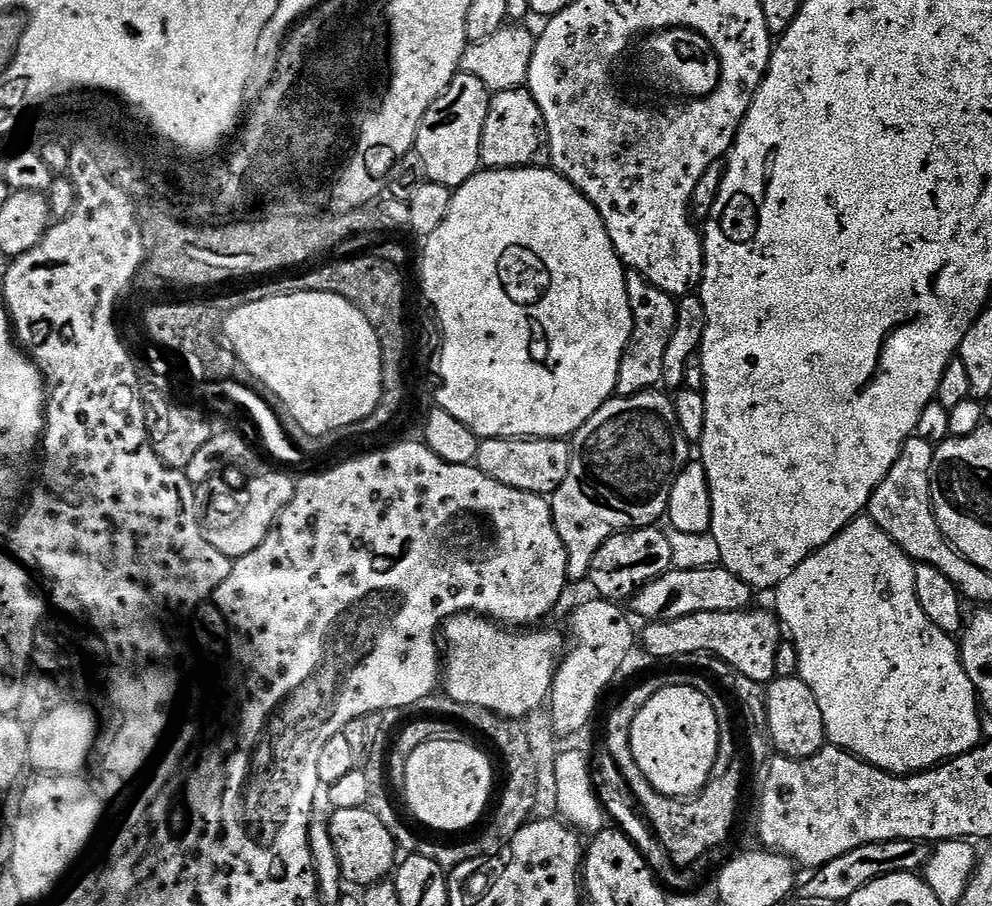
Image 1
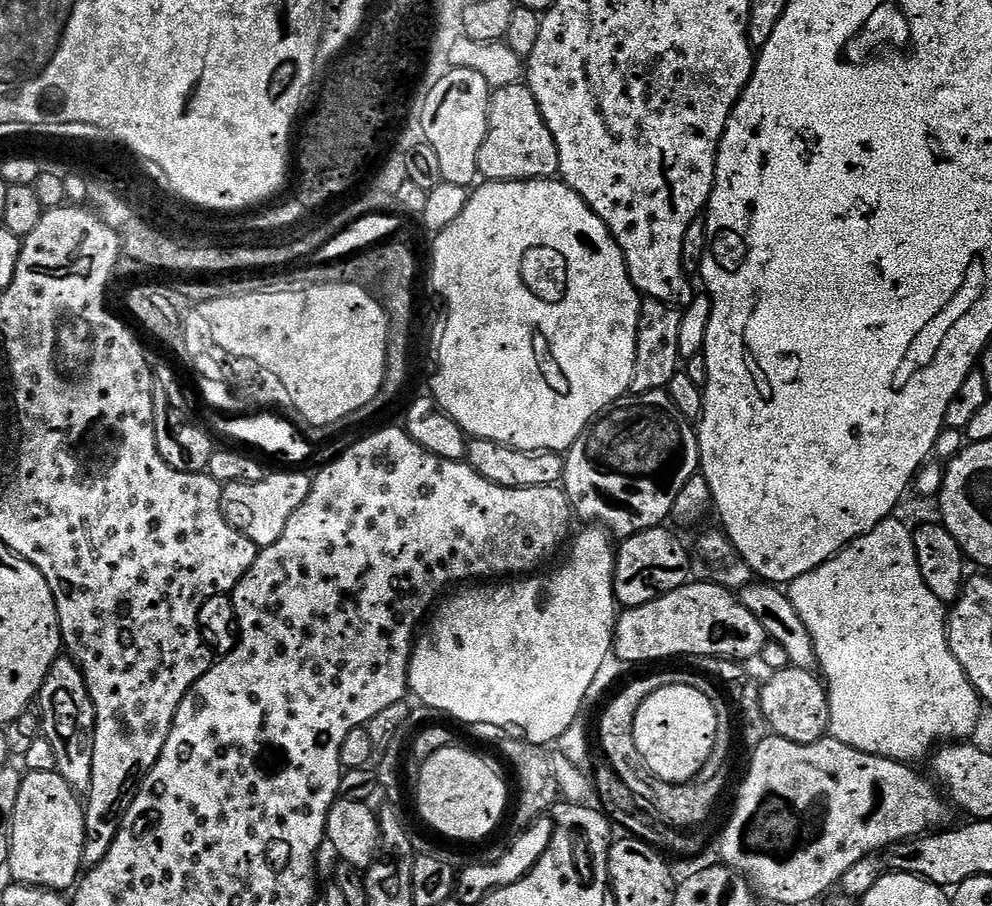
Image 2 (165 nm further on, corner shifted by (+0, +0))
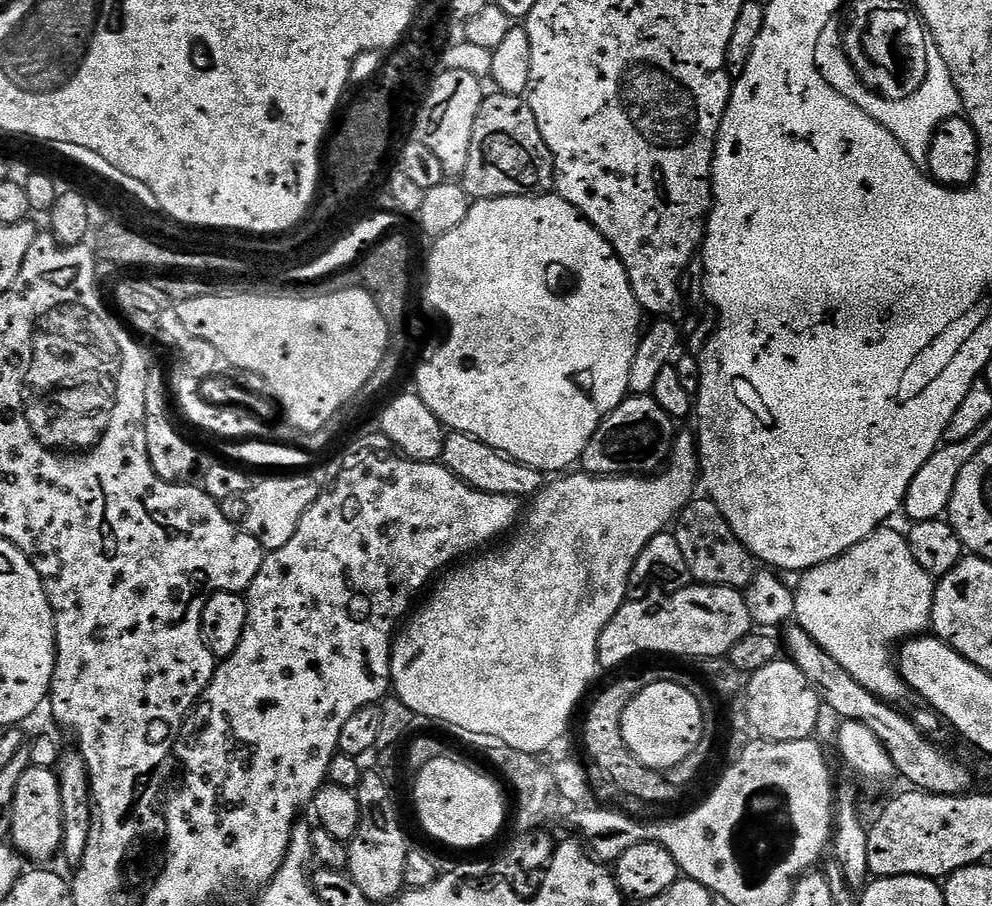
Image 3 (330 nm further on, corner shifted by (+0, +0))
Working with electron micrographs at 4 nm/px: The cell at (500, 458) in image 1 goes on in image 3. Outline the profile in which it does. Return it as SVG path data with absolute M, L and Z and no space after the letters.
M449 431L445 435L442 463L455 476L465 480L469 486L482 490L486 494L531 498L546 483L545 473L534 470L517 460L512 460L509 456L505 456L504 453L486 446L486 442L461 432Z

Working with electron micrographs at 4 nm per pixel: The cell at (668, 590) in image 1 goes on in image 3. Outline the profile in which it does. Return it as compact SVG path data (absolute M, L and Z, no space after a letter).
M792 622L783 629L784 640L782 636L782 648L786 651L787 659L794 662L794 666L798 666L798 670L802 670L802 674L806 674L806 682L810 682L810 686L814 686L814 690L820 695L820 703L825 709L828 708L834 715L840 716L841 721L853 720L862 726L866 726L866 730L870 730L874 734L874 738L878 738L878 742L882 744L886 750L886 754L890 756L894 762L897 773L902 777L905 776L909 780L913 789L929 792L930 794L942 794L943 796L962 796L966 792L973 791L974 772L971 767L967 768L964 764L959 764L952 756L947 756L942 749L936 744L931 744L929 737L916 727L911 719L908 720L902 713L898 712L891 703L885 702L880 697L870 694L866 690L866 686L862 686L858 682L854 682L854 678L850 678L850 674L846 674L846 670L842 670L842 666L838 666L838 662L834 662L834 658L830 658L830 654L826 654L826 650L822 650L822 646L818 646L818 642L814 642L814 638L810 638L810 634L806 634L806 630L802 630L800 625Z

